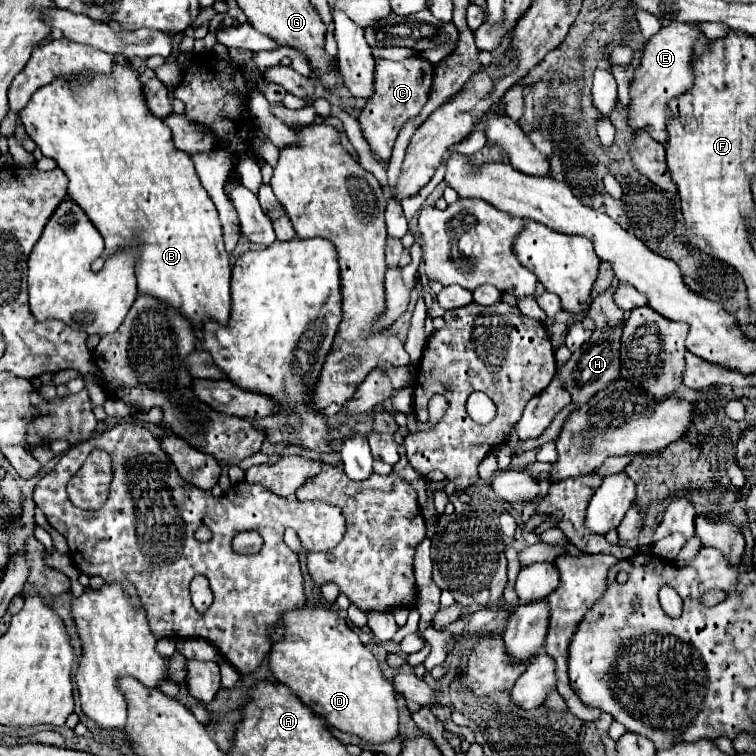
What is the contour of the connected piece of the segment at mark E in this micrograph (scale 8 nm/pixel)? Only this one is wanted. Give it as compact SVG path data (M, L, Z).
M672 22L668 26L662 26L658 34L654 34L642 54L640 68L634 74L634 82L630 88L630 118L628 124L632 130L646 130L654 140L666 142L668 132L666 124L672 120L672 112L668 108L668 102L672 98L678 98L686 94L694 86L694 72L692 72L692 60L694 60L694 46L696 42L708 46L708 38L700 30L698 22Z

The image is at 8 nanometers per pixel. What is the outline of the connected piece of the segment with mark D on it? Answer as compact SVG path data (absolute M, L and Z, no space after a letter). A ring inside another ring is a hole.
M306 604L284 616L280 634L278 638L272 632L270 670L304 706L322 714L330 726L366 744L386 744L398 736L398 708L392 682L384 678L374 654L336 612Z

